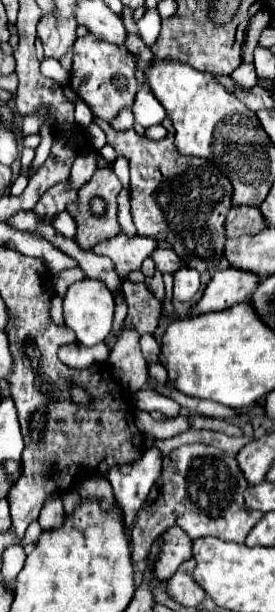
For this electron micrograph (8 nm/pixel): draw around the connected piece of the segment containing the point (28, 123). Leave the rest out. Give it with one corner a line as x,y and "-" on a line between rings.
41,109
39,115
35,117
25,117
23,119
23,127
21,127
21,137
29,137
33,133
39,133
39,127
41,127
41,117
45,115
45,109

